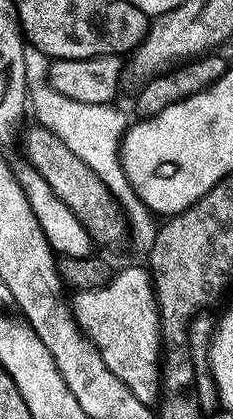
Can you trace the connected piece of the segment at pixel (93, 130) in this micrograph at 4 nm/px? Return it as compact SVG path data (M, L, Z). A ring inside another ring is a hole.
M32 45L24 49L23 55L25 56L25 72L28 74L28 101L32 115L36 116L34 118L36 123L53 132L78 158L94 170L124 212L128 220L130 241L133 240L137 249L149 252L153 246L153 240L156 239L159 226L156 217L132 188L123 168L121 147L123 136L129 125L129 117L127 118L126 114L114 103L99 105L70 100L69 97L52 88L47 55Z

